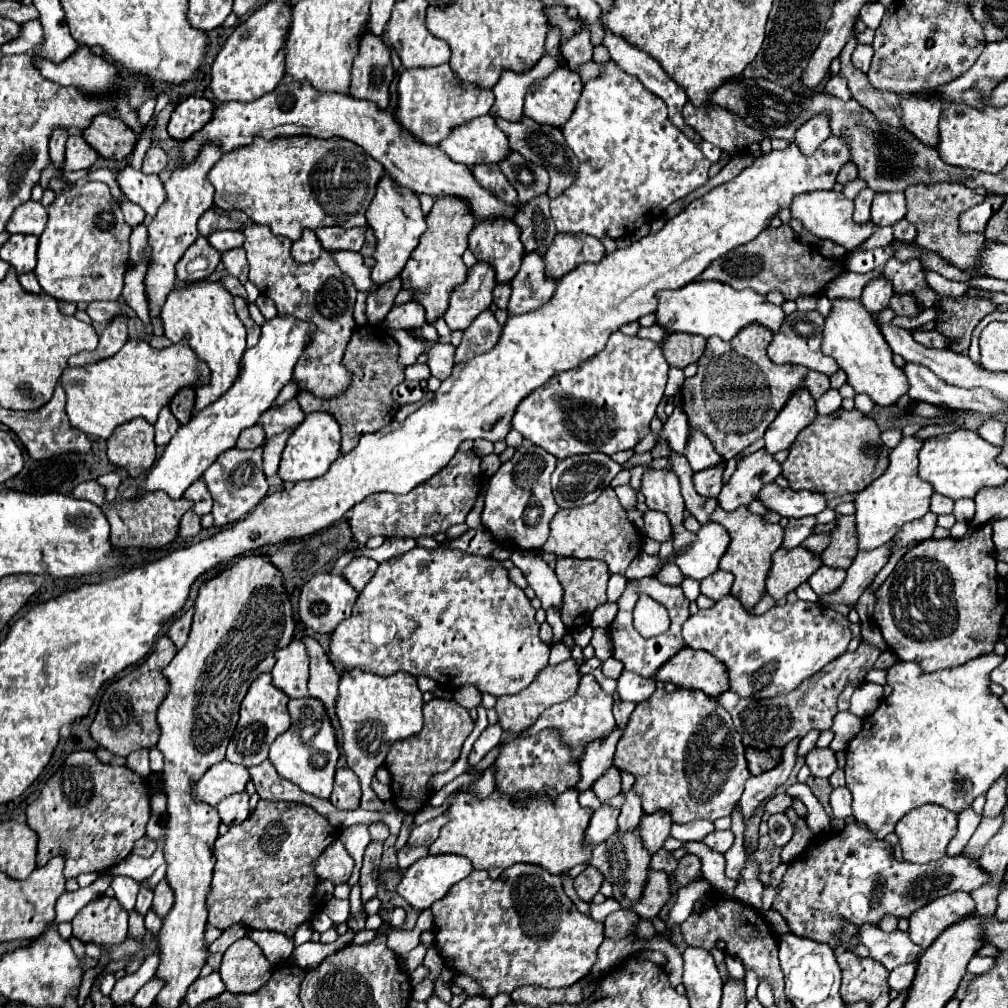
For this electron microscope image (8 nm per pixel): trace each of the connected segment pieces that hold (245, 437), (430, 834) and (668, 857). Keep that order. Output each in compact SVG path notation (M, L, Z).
M254 425L254 427L248 427L248 429L244 429L240 433L236 447L240 447L240 449L256 449L256 447L264 445L264 439L266 439L264 429L260 425Z
M438 815L436 819L420 825L420 827L414 827L410 839L408 839L408 845L422 845L422 847L430 847L438 835L440 835L440 829L448 823L446 815Z
M660 849L656 855L652 855L650 867L656 869L656 871L666 871L666 873L672 875L678 867L678 861L672 857L672 853L668 853L666 849Z

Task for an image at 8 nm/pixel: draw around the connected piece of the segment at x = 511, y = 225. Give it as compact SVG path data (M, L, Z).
M514 221L478 223L468 237L468 249L478 261L494 267L496 283L510 283L524 257L520 227L516 227Z

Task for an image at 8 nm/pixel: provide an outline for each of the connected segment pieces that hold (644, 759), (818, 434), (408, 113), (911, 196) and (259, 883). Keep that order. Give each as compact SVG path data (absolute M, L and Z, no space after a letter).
M682 687L672 693L656 689L648 701L636 705L632 711L624 735L616 747L614 767L636 777L634 791L642 799L642 809L646 815L666 811L674 823L688 823L694 819L716 821L732 813L740 799L740 791L744 791L744 783L750 779L744 751L746 749L732 725L730 713L718 703L716 697Z
M840 409L840 413L840 417L818 415L812 425L800 431L796 443L790 447L788 459L782 463L782 475L794 491L806 489L834 499L866 489L888 469L890 449L880 441L878 425L858 409Z
M438 65L428 69L424 67L404 69L400 73L396 93L398 93L398 103L394 109L396 121L412 137L434 147L438 147L440 141L444 141L454 127L460 127L480 115L486 115L494 99L494 93L490 89L478 89L472 85L458 83L456 75L452 75L450 65Z
M958 181L918 183L918 185L908 187L904 193L906 193L906 201L908 201L906 219L918 227L916 243L928 251L936 251L942 259L956 263L958 269L968 267L968 259L972 259L972 255L976 255L976 247L980 247L980 243L986 243L986 237L984 237L984 233L962 233L960 225L958 225L958 217L966 209L982 203L984 197Z
M258 801L258 807L250 819L244 823L230 827L226 835L218 837L214 843L216 867L212 879L212 893L208 897L208 925L218 929L228 929L232 925L244 925L248 929L268 929L278 931L286 937L294 937L296 929L308 921L312 921L314 913L318 913L318 905L314 901L314 893L318 887L318 875L314 873L314 863L322 855L326 847L330 847L340 829L330 825L326 817L316 813L308 805L296 803L268 803Z

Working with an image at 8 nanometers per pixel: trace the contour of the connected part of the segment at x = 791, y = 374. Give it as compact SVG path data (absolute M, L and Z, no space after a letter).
M756 323L728 343L710 337L704 355L698 359L698 373L686 379L680 391L688 425L704 431L724 459L736 457L748 445L762 439L794 391L808 389L814 399L820 399L830 389L826 375L808 371L806 367L776 367L766 355L772 337L770 331L756 327Z

